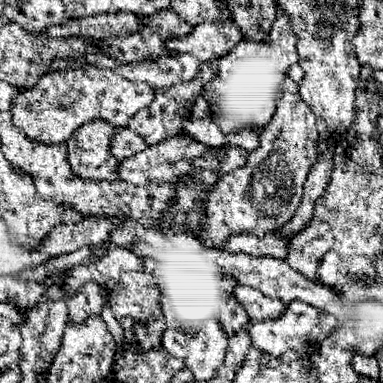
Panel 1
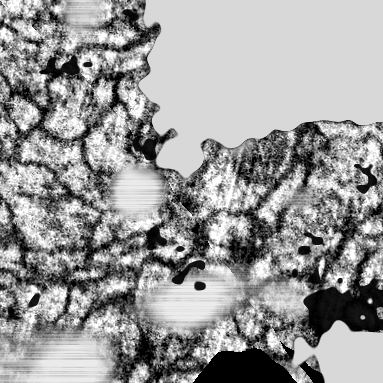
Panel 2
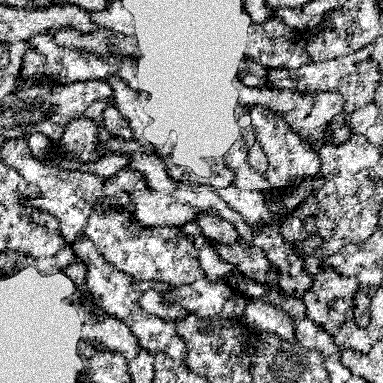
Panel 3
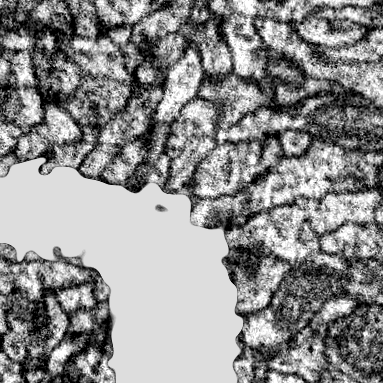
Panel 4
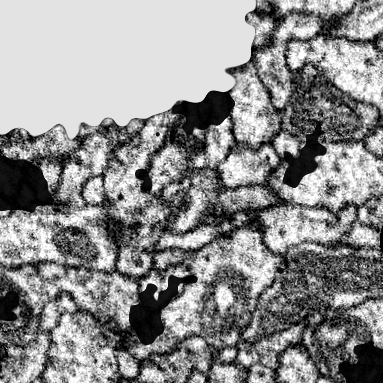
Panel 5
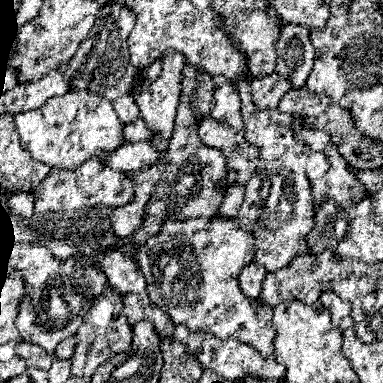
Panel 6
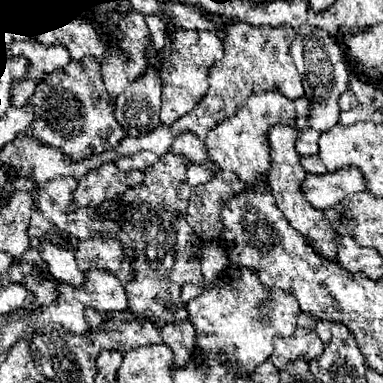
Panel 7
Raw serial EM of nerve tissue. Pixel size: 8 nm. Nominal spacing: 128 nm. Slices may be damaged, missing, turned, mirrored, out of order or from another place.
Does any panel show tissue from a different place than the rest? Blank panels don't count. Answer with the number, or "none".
none

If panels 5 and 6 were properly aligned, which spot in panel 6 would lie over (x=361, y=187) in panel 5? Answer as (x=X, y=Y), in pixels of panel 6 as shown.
(x=49, y=143)

